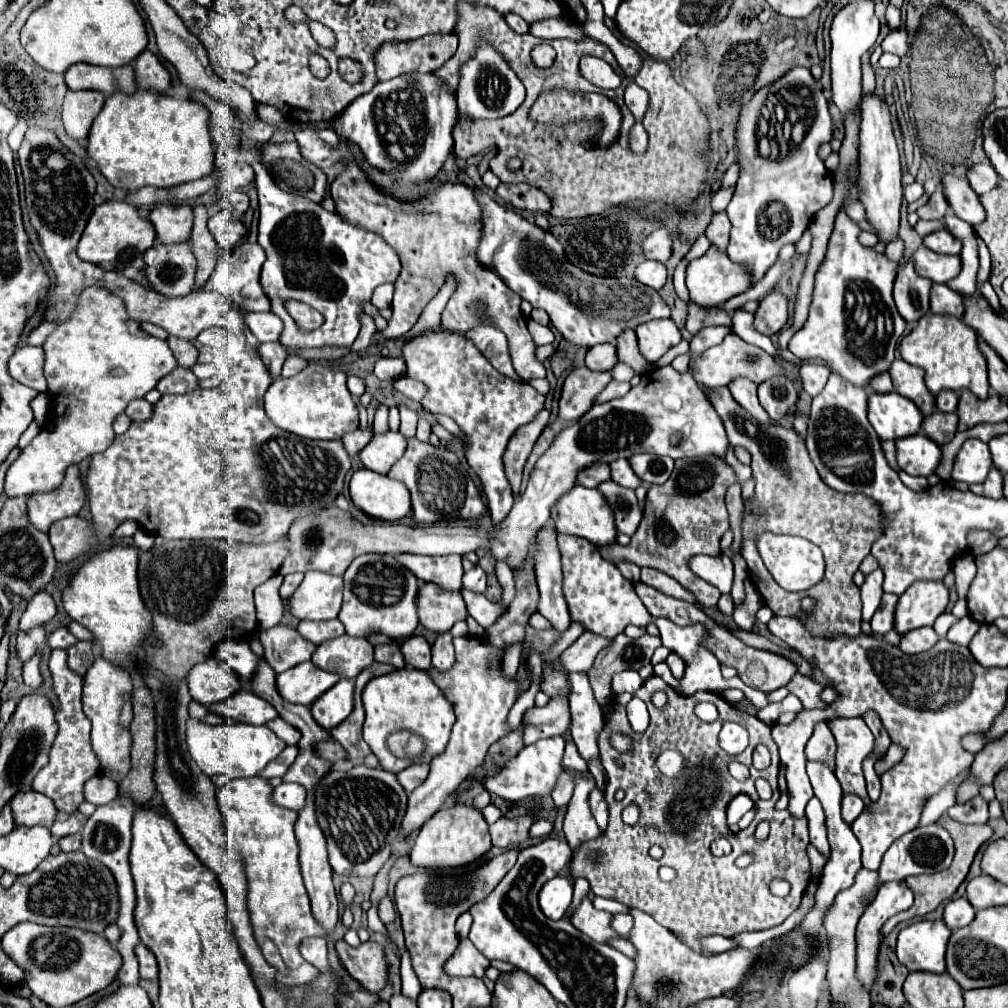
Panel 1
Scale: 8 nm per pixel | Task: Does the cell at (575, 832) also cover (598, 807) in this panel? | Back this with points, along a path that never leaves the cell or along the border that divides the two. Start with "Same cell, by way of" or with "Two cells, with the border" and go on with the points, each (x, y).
Two cells, with the border (595, 787), (589, 795), (589, 807), (601, 831)

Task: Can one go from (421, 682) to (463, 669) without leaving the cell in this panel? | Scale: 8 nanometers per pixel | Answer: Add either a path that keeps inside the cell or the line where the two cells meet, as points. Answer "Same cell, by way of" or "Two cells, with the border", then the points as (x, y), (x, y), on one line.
Two cells, with the border (429, 671), (430, 678), (432, 678), (434, 684), (440, 687), (445, 699), (452, 705), (455, 722), (451, 730)

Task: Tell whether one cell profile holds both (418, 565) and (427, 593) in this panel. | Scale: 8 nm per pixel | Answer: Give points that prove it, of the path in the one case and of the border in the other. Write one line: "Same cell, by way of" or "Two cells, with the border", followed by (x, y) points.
Two cells, with the border (420, 582), (434, 583), (438, 586), (441, 586), (444, 590), (461, 591)

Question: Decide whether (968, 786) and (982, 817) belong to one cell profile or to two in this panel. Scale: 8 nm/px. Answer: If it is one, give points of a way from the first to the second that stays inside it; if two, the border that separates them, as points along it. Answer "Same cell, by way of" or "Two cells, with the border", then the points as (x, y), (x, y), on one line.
Two cells, with the border (956, 804), (965, 804), (969, 799), (974, 798), (974, 796), (977, 796), (980, 793)

